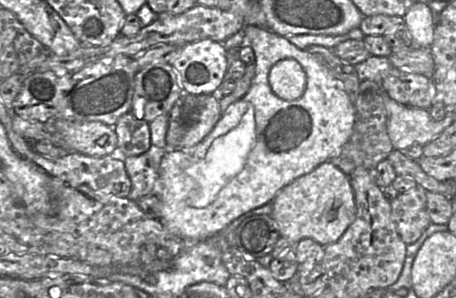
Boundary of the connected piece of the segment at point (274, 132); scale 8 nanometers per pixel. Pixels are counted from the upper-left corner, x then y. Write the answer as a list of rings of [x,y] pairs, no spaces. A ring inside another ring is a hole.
[[[247,24],[243,27],[245,42],[254,51],[255,75],[247,93],[230,104],[221,114],[212,131],[188,149],[168,149],[164,154],[157,179],[160,199],[160,222],[172,235],[185,243],[202,241],[222,232],[244,213],[272,202],[276,194],[302,175],[341,153],[355,124],[355,105],[344,84],[308,52],[271,30]],[[283,59],[294,59],[306,74],[306,87],[298,99],[286,101],[277,97],[269,86],[272,66]]]

